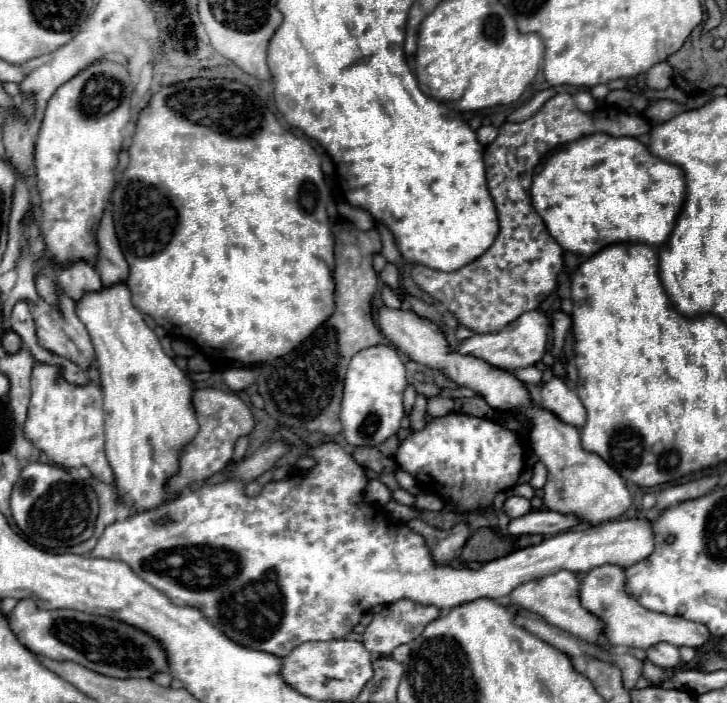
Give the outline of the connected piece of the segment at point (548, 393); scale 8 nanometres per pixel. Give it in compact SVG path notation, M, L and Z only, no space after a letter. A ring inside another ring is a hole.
M552 376L550 382L542 384L542 406L554 412L562 422L572 424L576 428L582 428L586 422L584 404L558 376Z

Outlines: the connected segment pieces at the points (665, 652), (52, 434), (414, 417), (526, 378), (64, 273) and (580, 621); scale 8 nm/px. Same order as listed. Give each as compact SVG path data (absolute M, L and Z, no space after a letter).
M656 644L656 646L650 646L646 650L648 654L648 660L660 668L666 668L666 670L672 670L674 666L680 664L680 654L678 654L678 648L672 646L672 644Z
M34 360L32 378L30 378L30 406L28 420L24 424L24 436L40 446L46 456L62 468L80 468L88 466L94 478L114 486L114 474L104 456L104 418L100 410L102 388L98 384L76 386L64 378L64 372L56 364L46 364Z
M418 394L414 410L410 414L410 426L412 430L422 430L426 426L426 396Z
M528 366L528 368L522 368L522 370L510 370L514 376L518 376L522 382L526 384L540 384L542 382L543 372L540 372L536 366Z
M74 260L70 266L54 266L54 276L58 286L72 298L78 300L88 290L100 290L102 282L94 266L86 260Z
M560 570L556 574L538 578L538 580L530 580L522 586L518 586L512 594L510 600L518 606L522 606L524 610L536 612L540 614L548 624L554 624L570 634L574 634L576 638L590 642L590 644L604 644L604 624L598 616L594 616L592 612L588 612L586 608L582 608L580 604L580 596L578 596L578 588L580 588L580 580L574 572L570 570Z

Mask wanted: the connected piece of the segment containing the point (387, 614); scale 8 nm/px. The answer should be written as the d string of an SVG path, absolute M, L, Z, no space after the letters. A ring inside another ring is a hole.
M410 600L388 604L380 614L374 614L366 626L364 646L374 658L390 656L396 646L418 638L438 614L440 610L436 606L422 606Z

